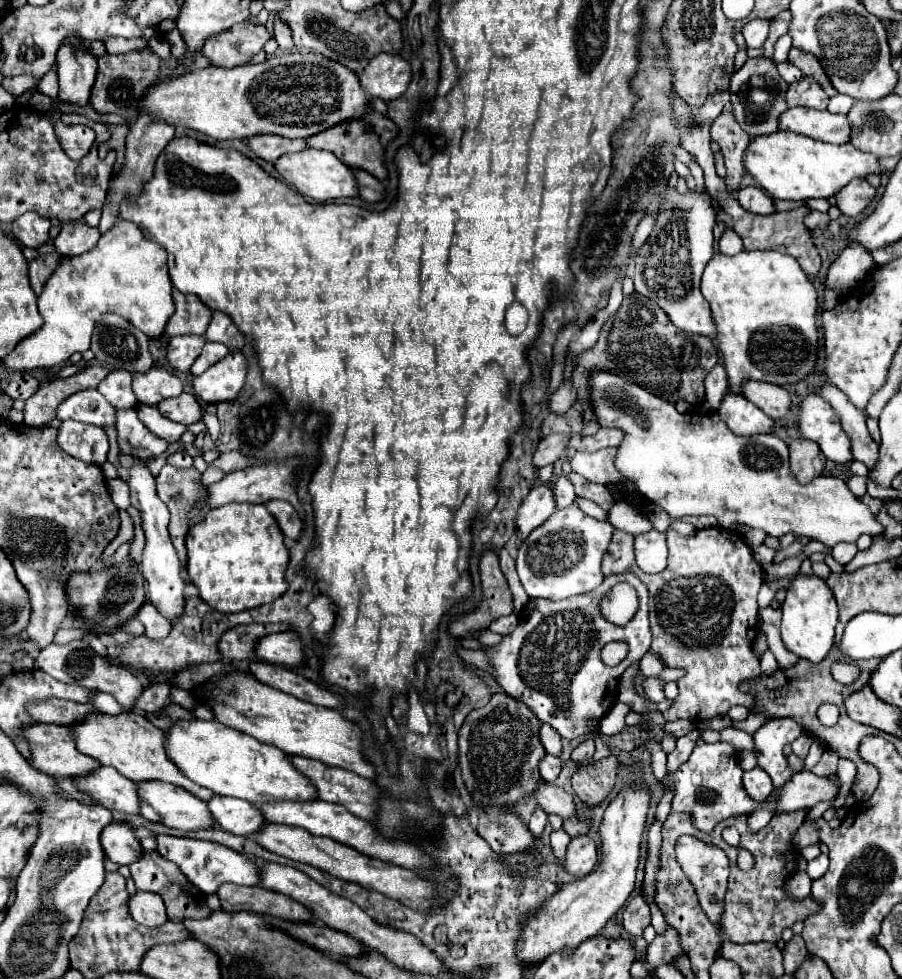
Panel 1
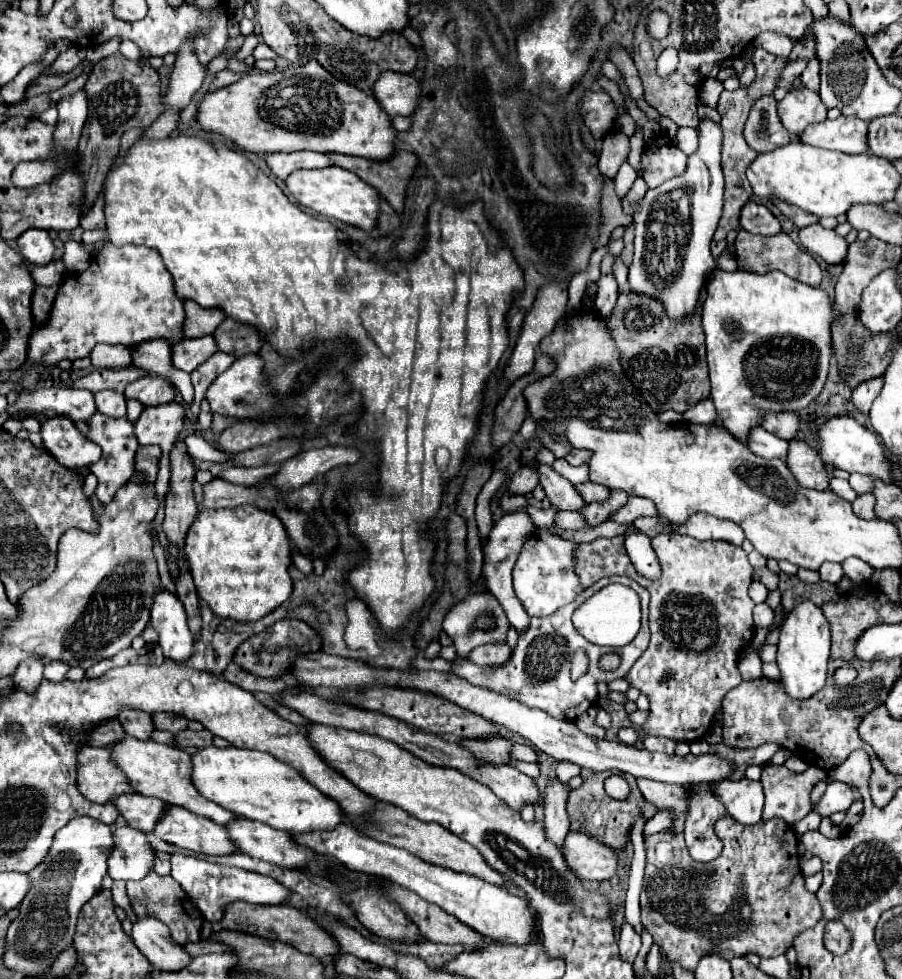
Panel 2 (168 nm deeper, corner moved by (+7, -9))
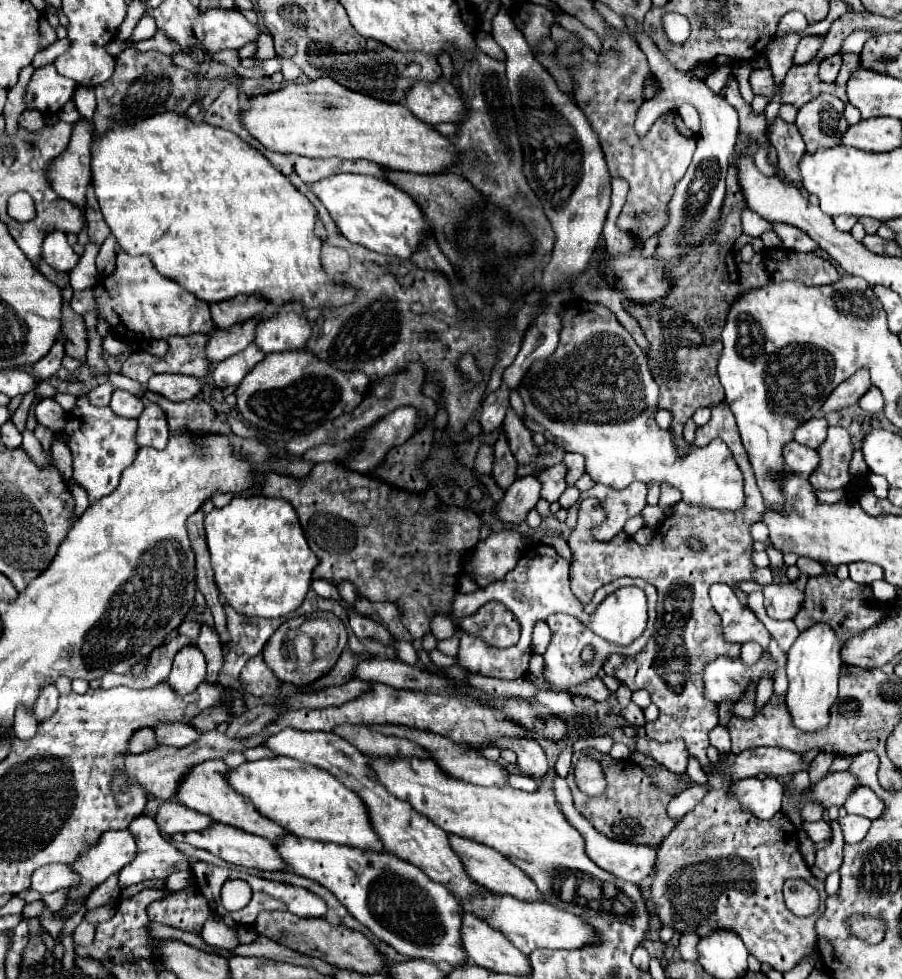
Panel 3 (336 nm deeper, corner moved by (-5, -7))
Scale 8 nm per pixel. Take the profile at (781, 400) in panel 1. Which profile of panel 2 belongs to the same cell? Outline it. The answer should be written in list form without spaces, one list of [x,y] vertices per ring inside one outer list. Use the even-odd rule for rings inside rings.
[[[766,412],[760,424],[772,434],[784,440],[792,440],[798,430],[798,416],[794,412]]]

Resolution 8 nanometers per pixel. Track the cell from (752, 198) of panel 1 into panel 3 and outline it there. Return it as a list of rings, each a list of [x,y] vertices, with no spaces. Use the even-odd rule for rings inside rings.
[[[774,224],[774,232],[782,238],[786,250],[804,252],[804,254],[810,254],[810,252],[818,252],[818,250],[820,250],[820,246],[814,244],[814,240],[812,240],[806,232],[798,230],[798,228],[794,228],[794,226]]]

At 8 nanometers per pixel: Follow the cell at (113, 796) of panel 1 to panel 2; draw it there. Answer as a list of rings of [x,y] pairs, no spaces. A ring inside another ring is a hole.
[[[134,792],[114,796],[110,802],[116,806],[116,810],[128,822],[130,828],[142,832],[150,832],[158,816],[162,816],[162,812],[168,806],[166,802],[158,802],[158,798],[146,798]]]

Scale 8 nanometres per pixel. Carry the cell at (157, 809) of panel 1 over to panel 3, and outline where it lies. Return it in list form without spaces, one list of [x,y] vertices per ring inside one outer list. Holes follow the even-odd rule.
[[[218,822],[214,824],[214,828],[210,828],[210,832],[172,834],[172,840],[186,842],[186,844],[192,844],[196,848],[204,848],[204,850],[220,856],[224,862],[236,864],[236,866],[244,866],[244,868],[256,868],[256,870],[264,870],[264,872],[278,872],[278,870],[286,870],[288,868],[288,864],[278,854],[276,846],[272,842],[268,842],[266,838],[260,838],[260,836],[242,832],[242,830],[232,828],[232,826],[224,826],[224,824],[218,824]]]

